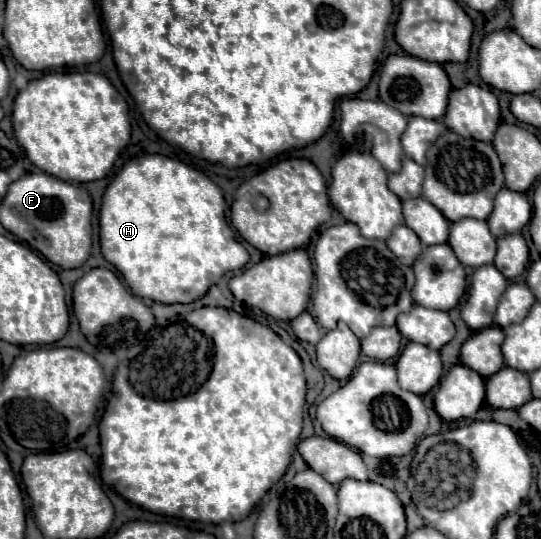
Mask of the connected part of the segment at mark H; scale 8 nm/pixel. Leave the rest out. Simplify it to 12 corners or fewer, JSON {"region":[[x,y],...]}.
{"region":[[131,158],[100,207],[132,293],[192,303],[250,255],[222,191]]}

